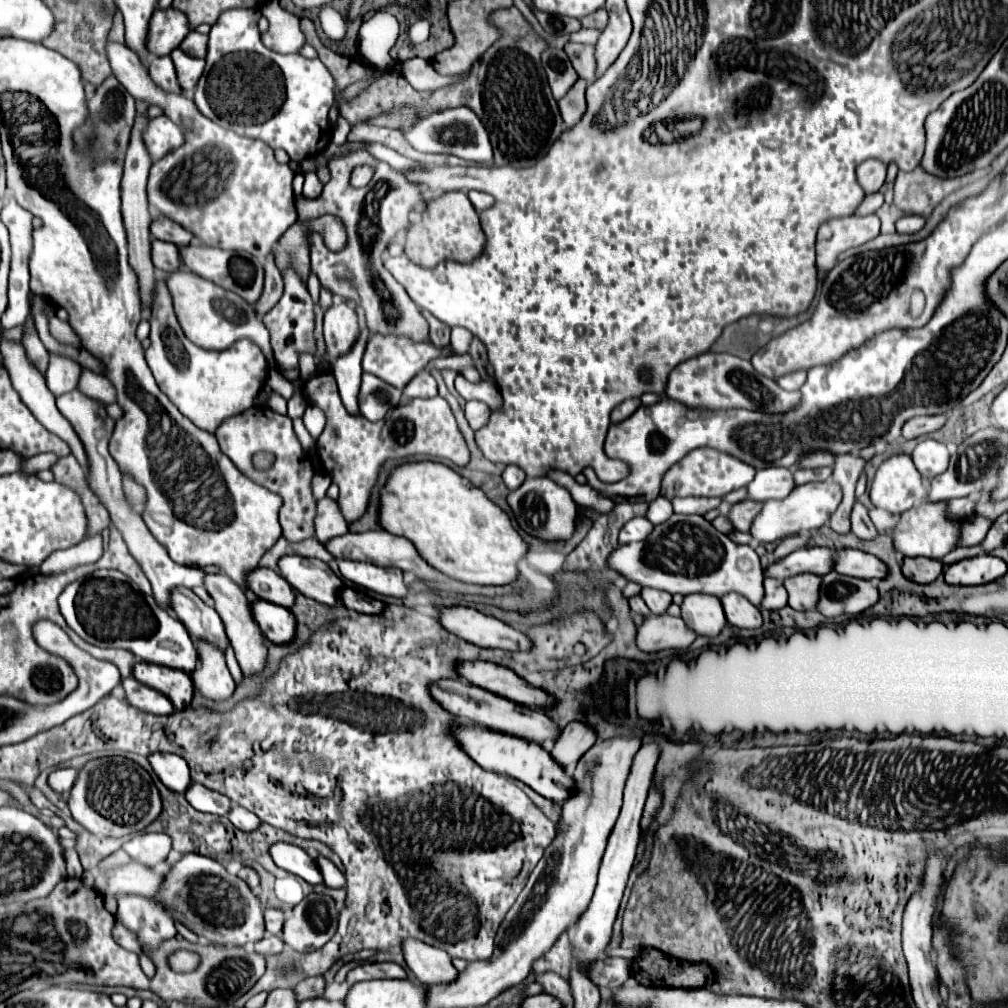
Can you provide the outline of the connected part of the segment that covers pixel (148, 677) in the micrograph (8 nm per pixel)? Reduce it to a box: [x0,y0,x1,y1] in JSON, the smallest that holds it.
[132,661,194,709]

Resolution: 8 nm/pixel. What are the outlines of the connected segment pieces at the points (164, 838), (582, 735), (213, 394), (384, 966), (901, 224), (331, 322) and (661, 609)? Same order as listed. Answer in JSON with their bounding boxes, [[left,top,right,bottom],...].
[[124,833,172,867],[550,721,596,775],[146,279,268,433],[346,963,406,986],[896,217,926,233],[318,303,360,367],[640,587,672,615]]

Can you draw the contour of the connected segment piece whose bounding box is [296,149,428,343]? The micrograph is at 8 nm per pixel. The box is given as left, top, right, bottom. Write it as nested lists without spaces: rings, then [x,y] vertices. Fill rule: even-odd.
[[[366,149],[348,153],[346,157],[336,157],[330,161],[330,175],[332,179],[324,185],[324,191],[316,199],[308,199],[304,195],[296,195],[296,209],[298,221],[312,221],[326,213],[338,215],[346,229],[348,229],[348,245],[332,253],[318,233],[308,233],[310,243],[310,265],[312,273],[318,277],[320,285],[328,289],[332,295],[340,295],[346,301],[352,301],[352,279],[356,293],[360,297],[358,305],[366,313],[366,323],[372,333],[384,335],[402,335],[416,343],[424,343],[428,339],[428,321],[422,317],[420,309],[408,297],[404,287],[384,269],[382,255],[390,243],[390,239],[408,227],[408,215],[412,209],[422,207],[422,199],[418,193],[418,185],[406,181],[406,177],[394,171],[388,163],[374,159]],[[358,163],[374,163],[376,173],[370,185],[362,189],[354,189],[350,185],[350,173]],[[344,275],[350,275],[350,281],[344,281]],[[382,283],[382,289],[378,289]]]

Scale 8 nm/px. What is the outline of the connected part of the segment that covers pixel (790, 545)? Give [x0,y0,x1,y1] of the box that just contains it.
[774,535,810,559]

